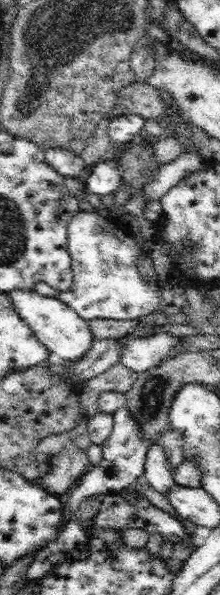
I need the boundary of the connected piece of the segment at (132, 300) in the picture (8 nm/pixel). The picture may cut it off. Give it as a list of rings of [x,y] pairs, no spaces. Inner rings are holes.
[[[80,210],[71,218],[67,226],[67,247],[72,261],[72,288],[70,290],[56,290],[48,283],[36,283],[33,289],[38,294],[54,297],[73,308],[84,320],[92,318],[113,318],[114,320],[136,320],[141,316],[148,316],[155,310],[159,311],[160,283],[146,281],[138,270],[138,258],[145,252],[140,247],[137,234],[123,222],[121,216],[104,217],[99,213]]]

